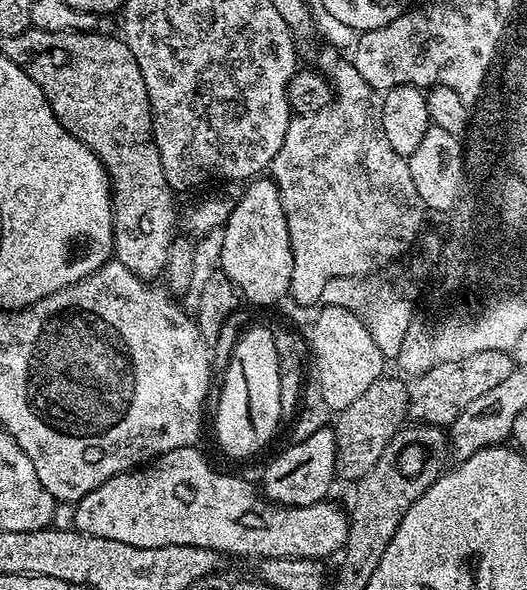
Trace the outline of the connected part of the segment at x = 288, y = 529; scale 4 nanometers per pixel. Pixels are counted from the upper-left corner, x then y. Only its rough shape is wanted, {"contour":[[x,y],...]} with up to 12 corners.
{"contour":[[173,449],[88,491],[73,528],[132,547],[330,559],[334,499],[275,505]]}

